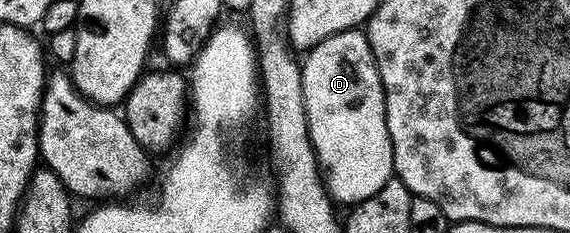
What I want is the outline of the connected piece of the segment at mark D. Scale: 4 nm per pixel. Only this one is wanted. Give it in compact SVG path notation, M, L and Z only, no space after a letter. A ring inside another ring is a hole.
M361 30L337 32L308 49L304 56L301 64L303 102L325 187L338 205L362 204L393 176L385 91L369 37Z

